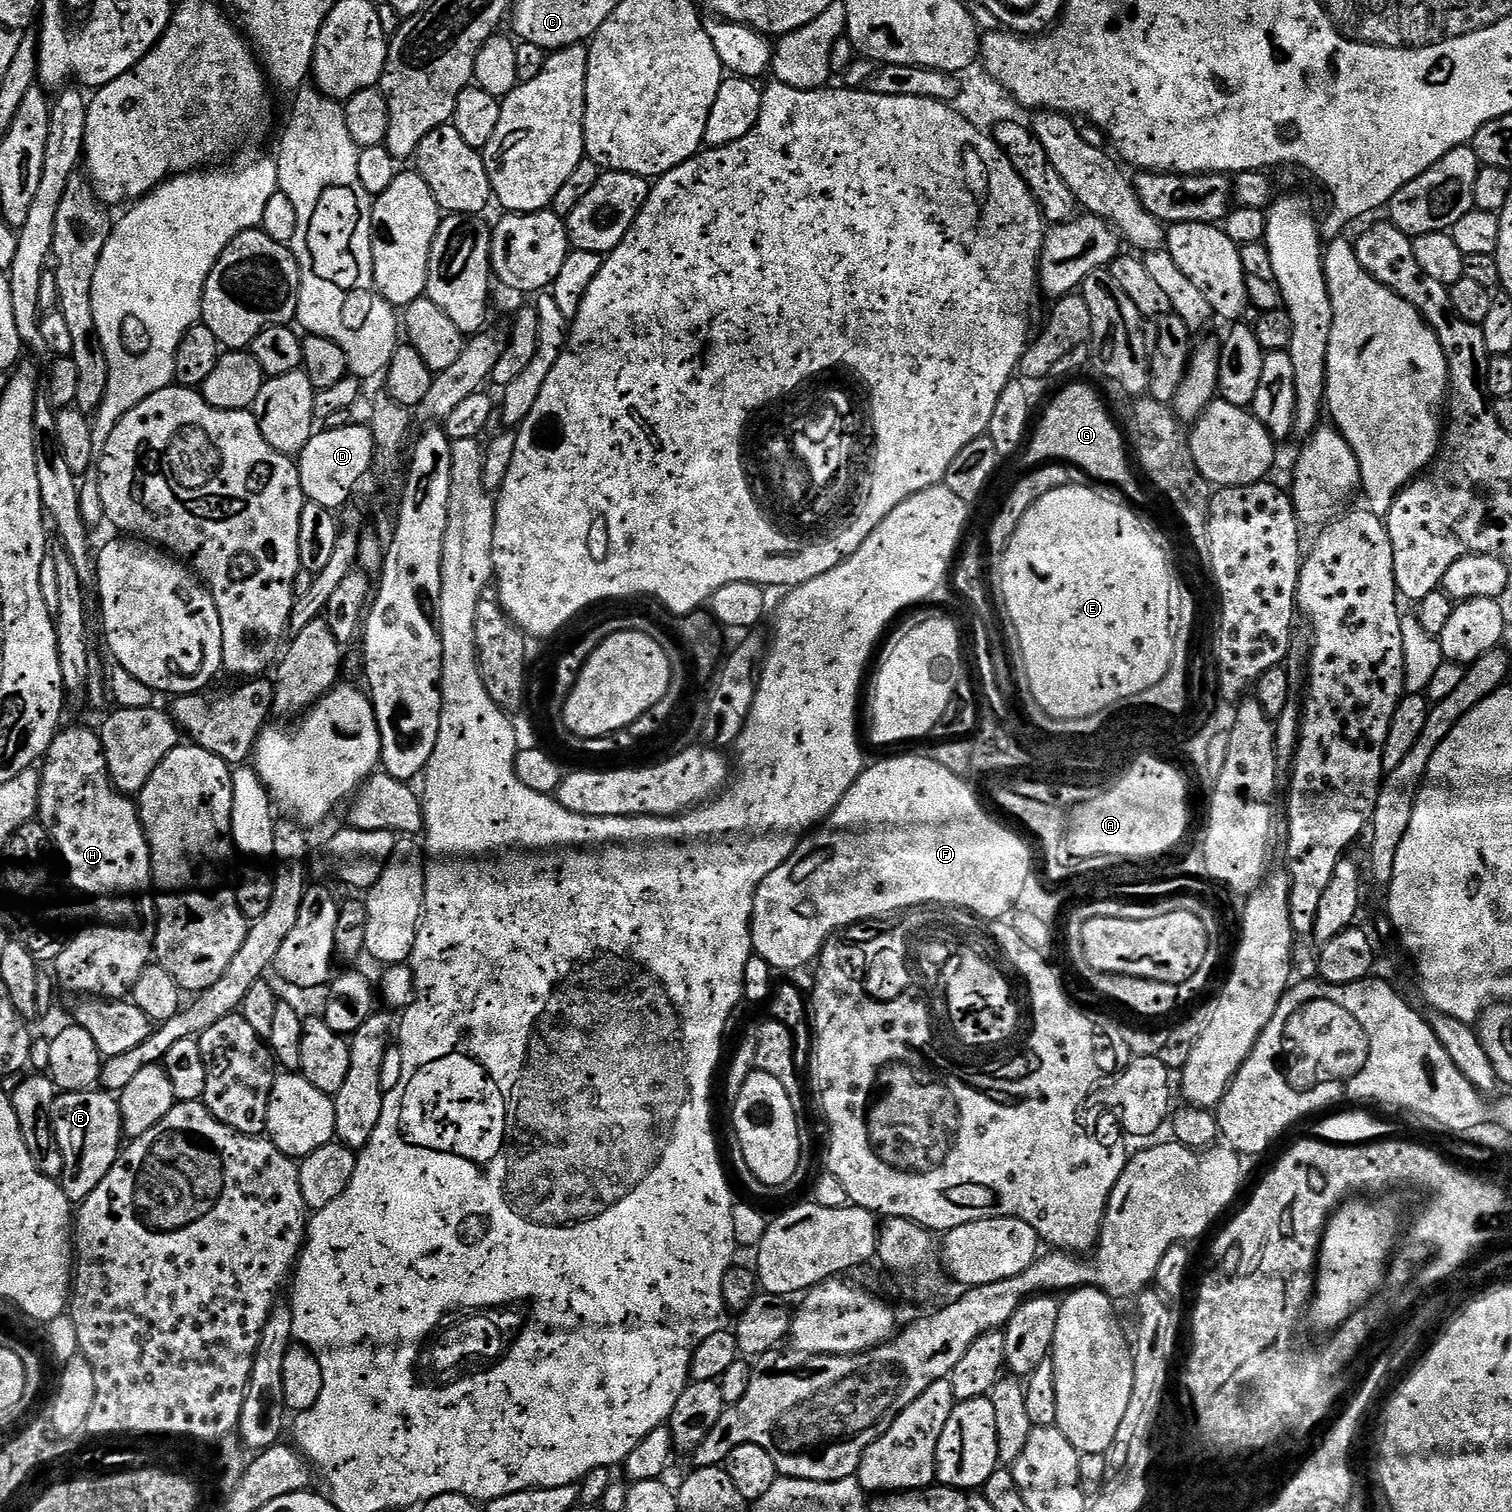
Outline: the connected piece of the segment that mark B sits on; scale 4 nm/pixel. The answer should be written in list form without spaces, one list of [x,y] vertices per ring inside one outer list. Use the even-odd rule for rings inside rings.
[[[89,1090],[87,1092],[60,1092],[52,1107],[52,1133],[58,1142],[58,1150],[62,1150],[62,1174],[58,1181],[66,1198],[73,1202],[82,1202],[92,1193],[94,1186],[110,1174],[116,1159],[120,1157],[122,1143],[125,1139],[120,1113],[120,1101],[113,1093],[103,1090]]]

